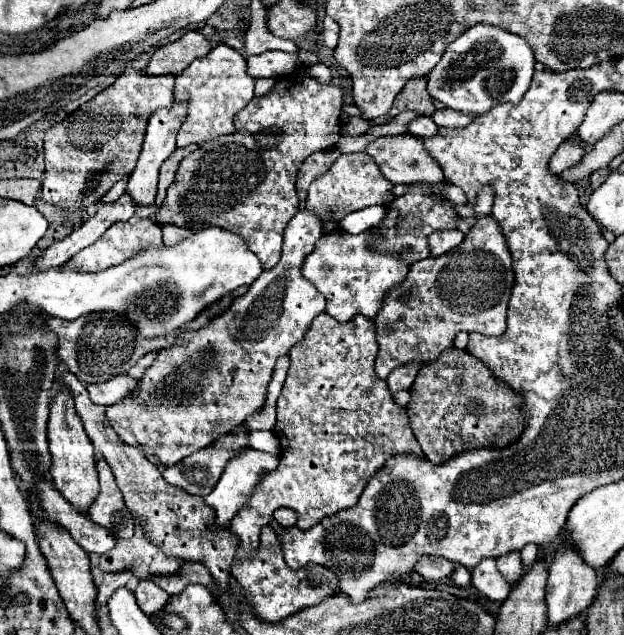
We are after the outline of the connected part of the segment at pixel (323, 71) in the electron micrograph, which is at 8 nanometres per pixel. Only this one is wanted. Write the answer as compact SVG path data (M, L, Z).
M316 63L316 65L308 67L308 71L310 71L310 75L312 75L314 79L318 79L320 83L330 83L330 81L332 81L332 73L330 73L330 69L328 69L324 63Z

